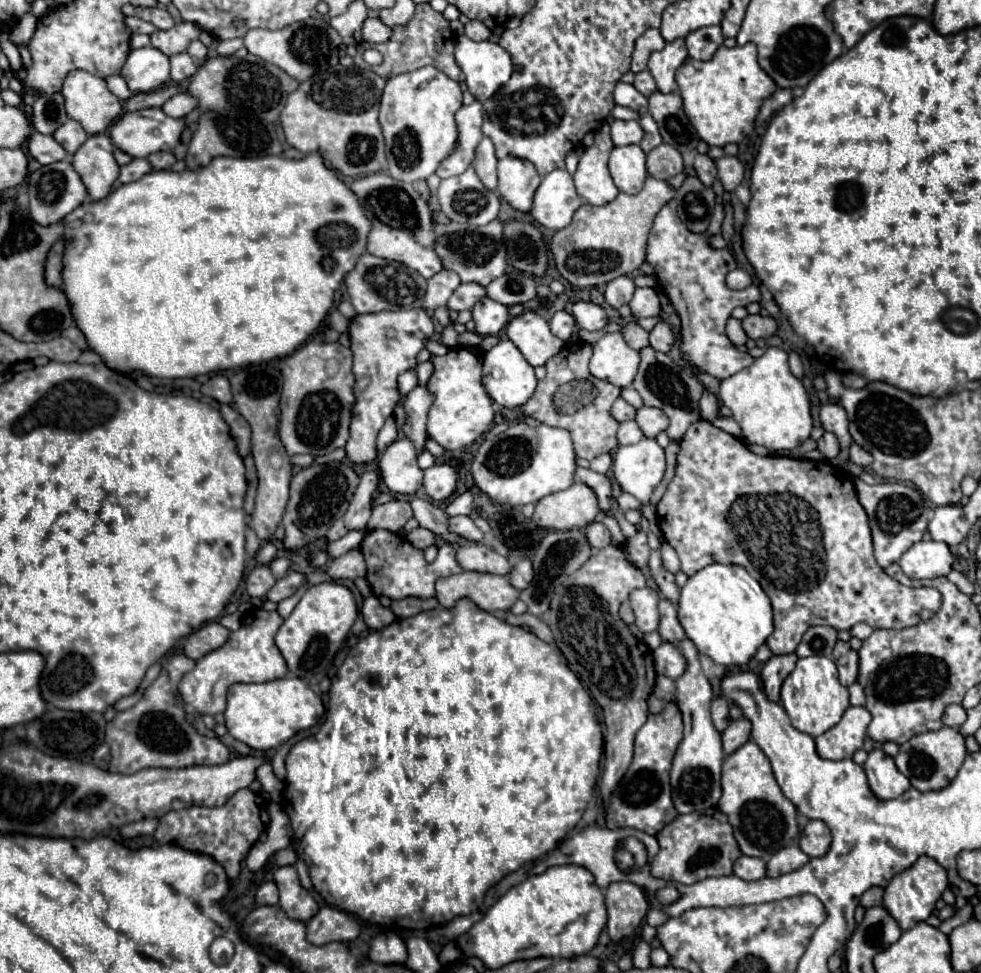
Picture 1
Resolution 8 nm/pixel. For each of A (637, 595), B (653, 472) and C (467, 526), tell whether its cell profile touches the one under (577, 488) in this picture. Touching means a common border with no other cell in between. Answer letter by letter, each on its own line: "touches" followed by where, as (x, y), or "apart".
A: apart
B: apart
C: apart

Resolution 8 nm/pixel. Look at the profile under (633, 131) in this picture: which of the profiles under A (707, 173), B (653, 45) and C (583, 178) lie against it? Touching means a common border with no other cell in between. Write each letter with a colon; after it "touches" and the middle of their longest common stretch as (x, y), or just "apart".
A: apart
B: apart
C: touches (610, 136)

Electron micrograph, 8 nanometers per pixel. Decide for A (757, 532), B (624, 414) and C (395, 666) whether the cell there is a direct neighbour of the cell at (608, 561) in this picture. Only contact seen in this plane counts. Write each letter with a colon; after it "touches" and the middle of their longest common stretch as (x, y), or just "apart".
A: apart
B: apart
C: touches (582, 682)

